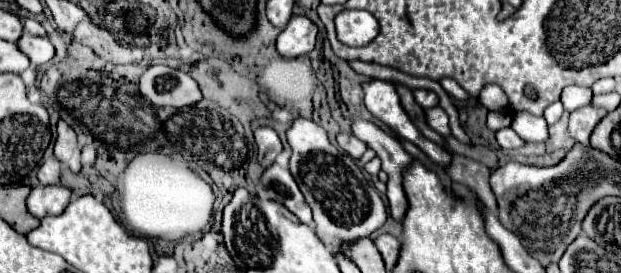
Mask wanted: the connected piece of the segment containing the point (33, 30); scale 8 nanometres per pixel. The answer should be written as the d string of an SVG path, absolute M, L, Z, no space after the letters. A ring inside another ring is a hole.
M27 18L24 21L23 31L21 36L23 36L23 34L29 34L29 36L47 36L46 31L45 35L43 35L43 28L44 27L36 20Z

